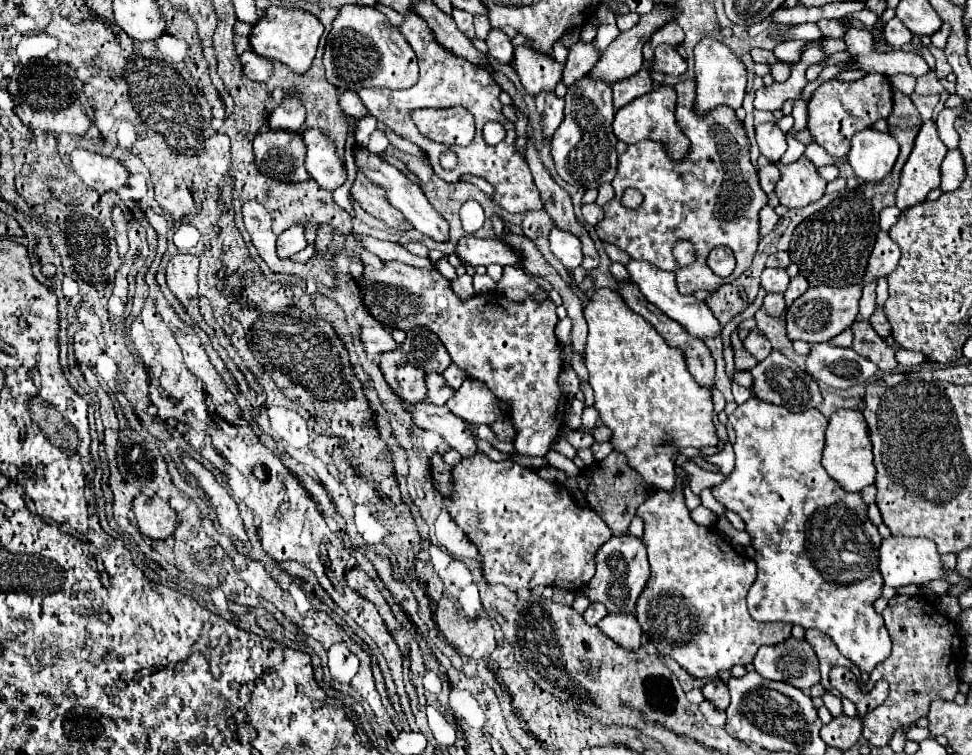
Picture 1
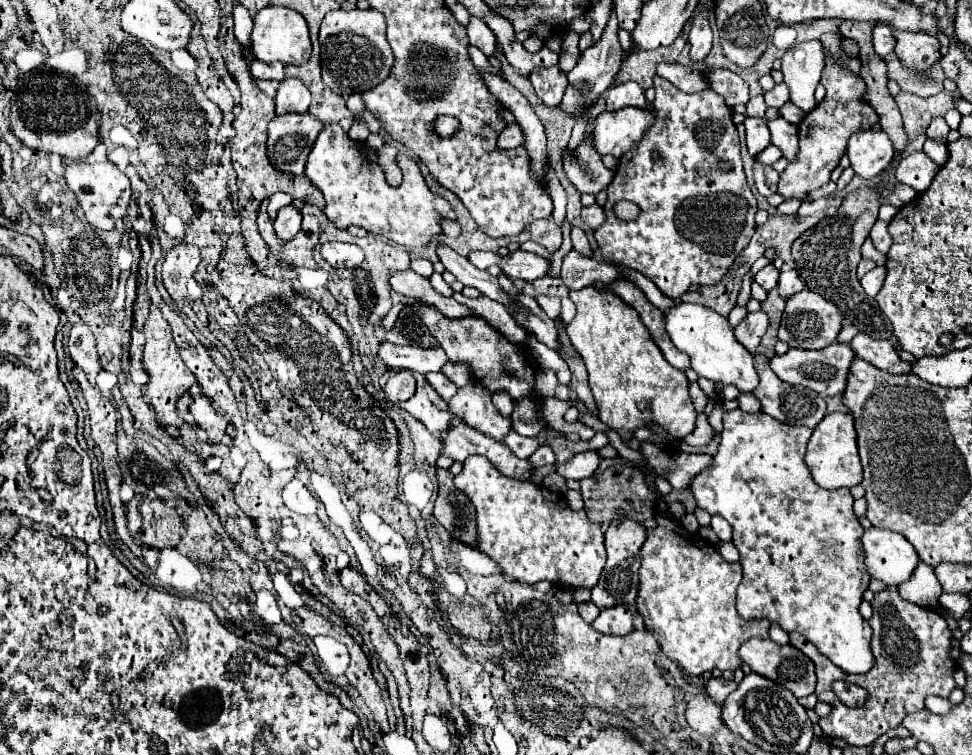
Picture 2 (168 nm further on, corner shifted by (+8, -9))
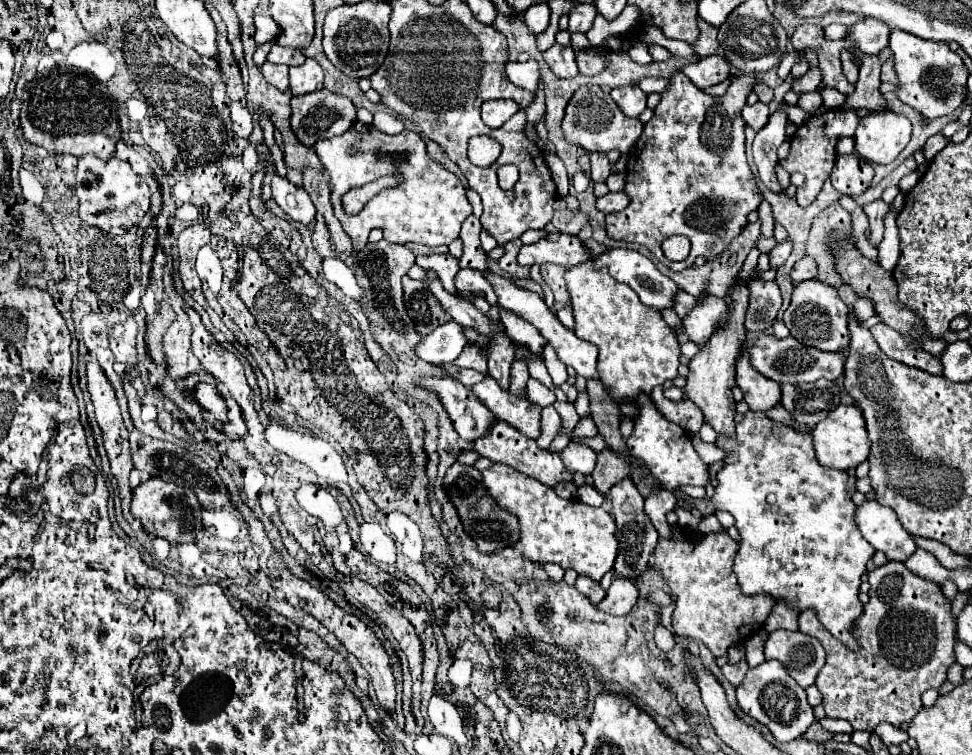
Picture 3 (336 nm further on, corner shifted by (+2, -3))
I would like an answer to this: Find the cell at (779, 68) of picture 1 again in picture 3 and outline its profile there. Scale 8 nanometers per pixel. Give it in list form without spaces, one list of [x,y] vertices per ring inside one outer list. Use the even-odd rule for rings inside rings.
[[[817,91],[799,95],[799,107],[801,107],[803,111],[807,111],[807,113],[813,113],[821,103],[823,103],[823,99],[821,99],[821,93],[817,93]]]

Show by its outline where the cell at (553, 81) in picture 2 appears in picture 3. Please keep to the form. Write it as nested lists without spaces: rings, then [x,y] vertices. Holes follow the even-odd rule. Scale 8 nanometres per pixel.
[[[555,43],[551,49],[547,49],[543,53],[547,65],[551,67],[551,71],[565,79],[565,77],[575,77],[579,73],[577,69],[577,61],[575,61],[575,53],[571,49],[571,45],[559,45]]]

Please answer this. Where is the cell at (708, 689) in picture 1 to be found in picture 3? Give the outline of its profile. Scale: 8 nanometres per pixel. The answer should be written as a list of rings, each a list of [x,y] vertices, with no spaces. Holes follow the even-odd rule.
[[[743,659],[743,661],[739,661],[739,663],[735,663],[735,665],[733,665],[733,663],[727,663],[727,665],[723,665],[723,667],[721,667],[723,675],[727,677],[727,681],[729,681],[731,685],[735,685],[735,687],[737,687],[737,685],[739,685],[739,681],[745,677],[747,669],[749,669],[749,667],[747,667],[747,661],[745,661],[745,659]]]

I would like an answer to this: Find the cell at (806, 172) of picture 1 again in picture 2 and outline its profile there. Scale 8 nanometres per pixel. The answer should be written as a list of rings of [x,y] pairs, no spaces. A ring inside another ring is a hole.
[[[827,59],[827,67],[821,79],[821,85],[827,89],[827,93],[825,99],[817,103],[815,109],[811,109],[798,125],[799,155],[795,163],[787,165],[787,169],[781,173],[779,179],[779,195],[783,199],[795,197],[799,201],[805,201],[805,197],[811,191],[827,185],[833,169],[839,165],[839,159],[845,155],[847,139],[855,131],[871,129],[877,123],[875,109],[865,101],[865,91],[867,91],[865,81],[861,81],[861,77],[853,81],[853,77],[855,75],[845,73],[831,59]]]

